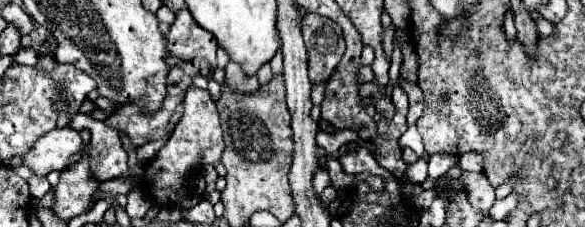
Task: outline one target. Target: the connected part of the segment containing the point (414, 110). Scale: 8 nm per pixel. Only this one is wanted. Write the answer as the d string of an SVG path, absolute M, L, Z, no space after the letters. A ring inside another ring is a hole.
M401 78L401 88L407 92L409 98L409 114L407 114L407 126L415 126L423 112L423 92L417 82L409 82L407 78Z

